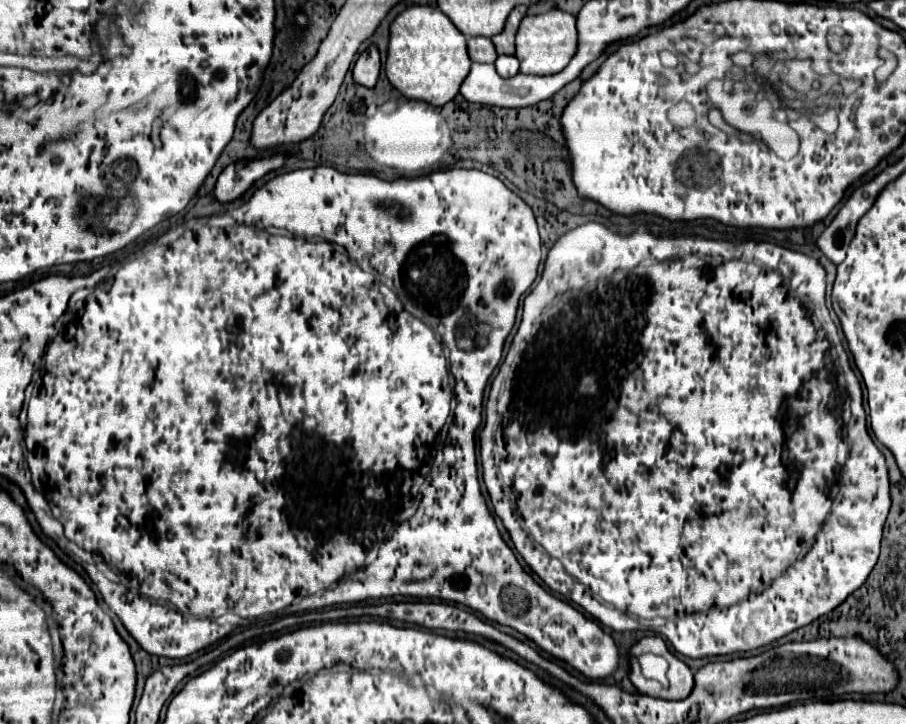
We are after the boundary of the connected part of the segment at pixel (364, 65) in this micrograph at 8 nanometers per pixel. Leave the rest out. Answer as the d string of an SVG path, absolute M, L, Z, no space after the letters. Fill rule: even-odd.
M370 47L368 51L364 51L358 57L358 61L352 69L352 77L354 77L356 85L372 89L378 81L378 75L380 75L380 55L378 55L376 47Z

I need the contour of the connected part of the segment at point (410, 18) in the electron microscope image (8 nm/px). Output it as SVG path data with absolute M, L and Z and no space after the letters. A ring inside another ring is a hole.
M412 5L390 25L386 77L404 97L442 107L458 95L462 81L470 73L470 65L464 35L440 9Z

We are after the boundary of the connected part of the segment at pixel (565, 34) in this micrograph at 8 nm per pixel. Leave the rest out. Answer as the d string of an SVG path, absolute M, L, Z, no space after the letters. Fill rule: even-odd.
M550 11L544 15L524 17L516 35L516 57L520 61L520 73L524 75L554 75L560 73L576 55L578 31L576 17L564 11Z

